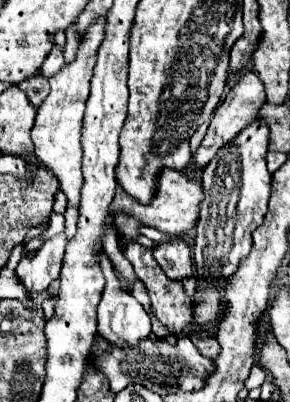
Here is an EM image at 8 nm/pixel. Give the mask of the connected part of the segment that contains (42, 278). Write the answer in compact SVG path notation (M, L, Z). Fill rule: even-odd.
M60 232L46 240L36 256L24 256L20 260L16 276L28 292L42 292L50 286L52 280L60 276L66 242L68 242L66 234Z

